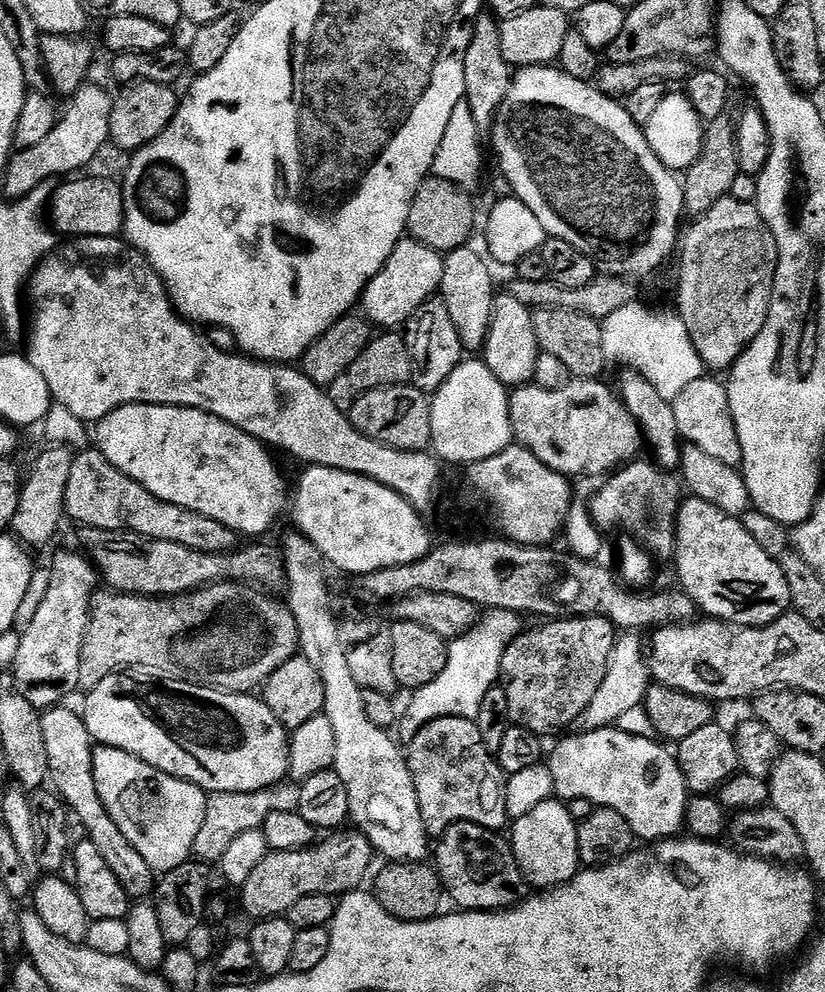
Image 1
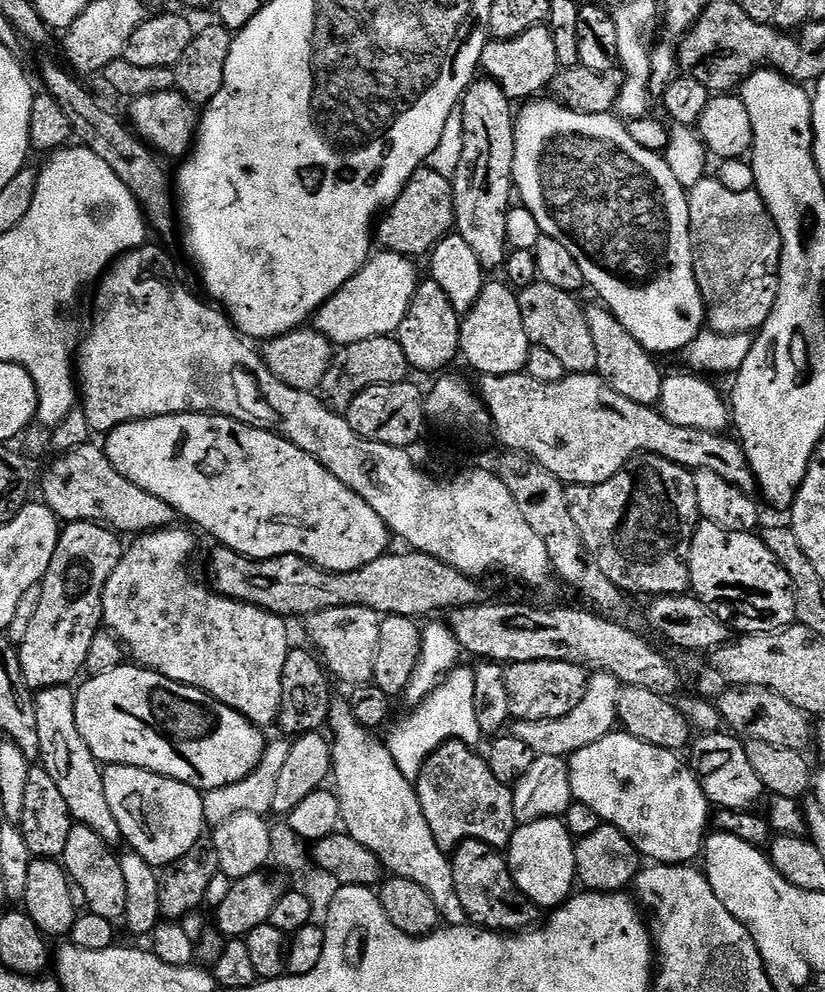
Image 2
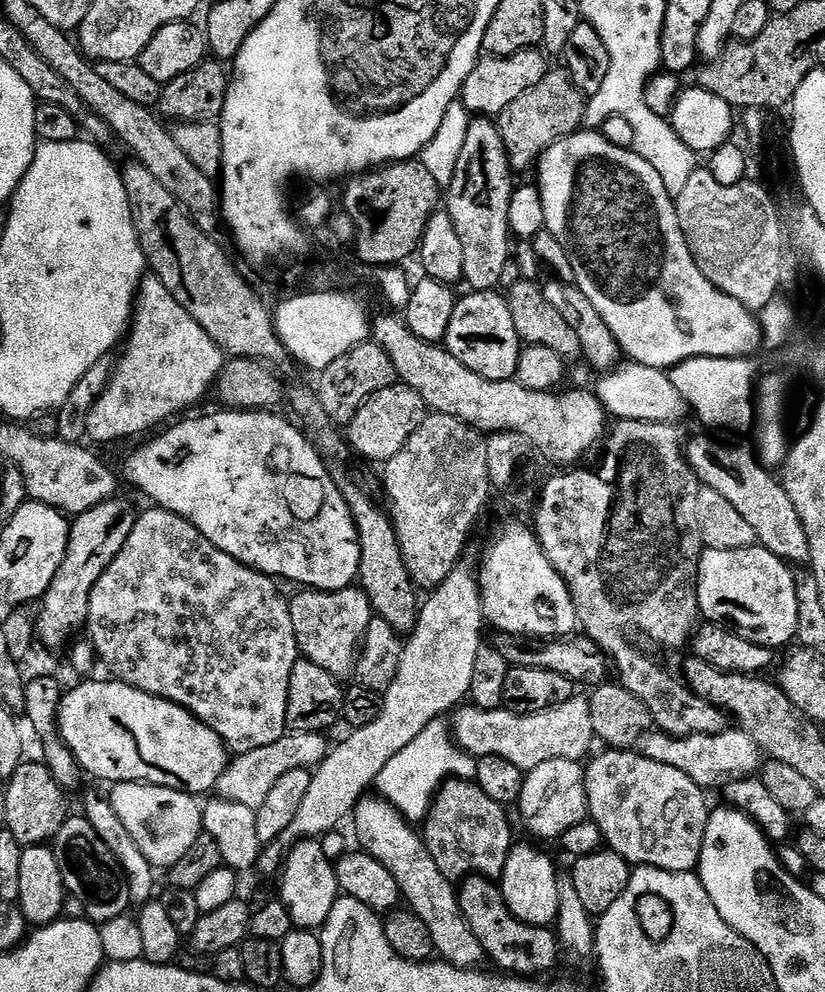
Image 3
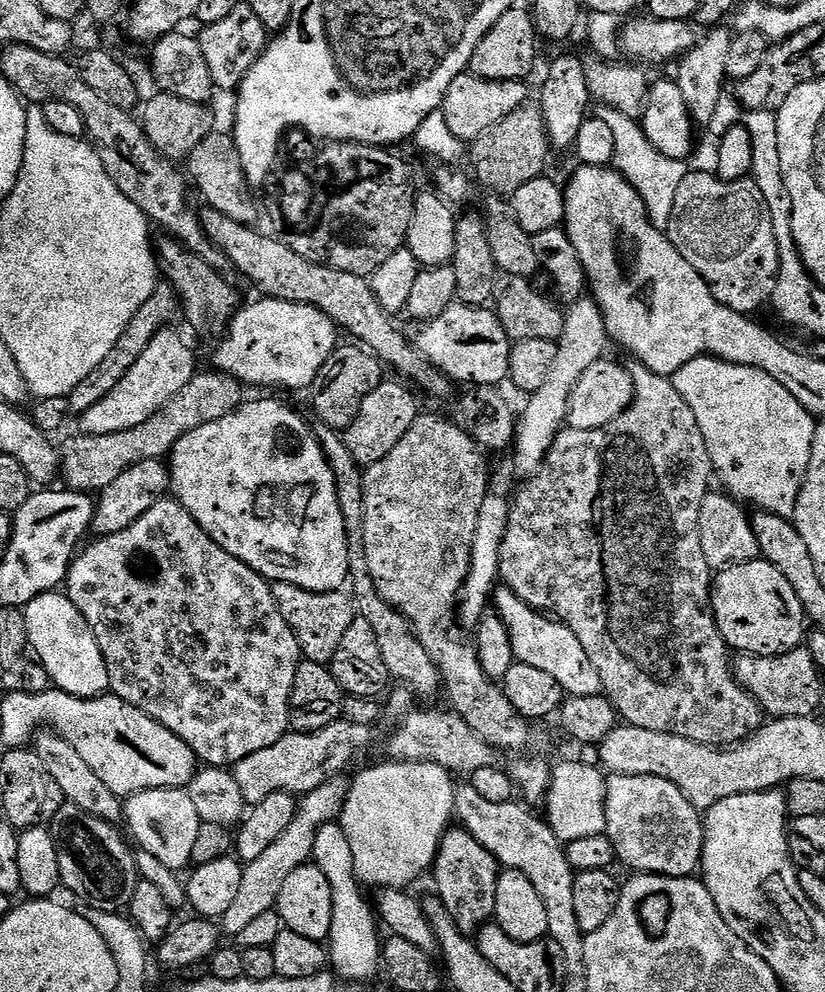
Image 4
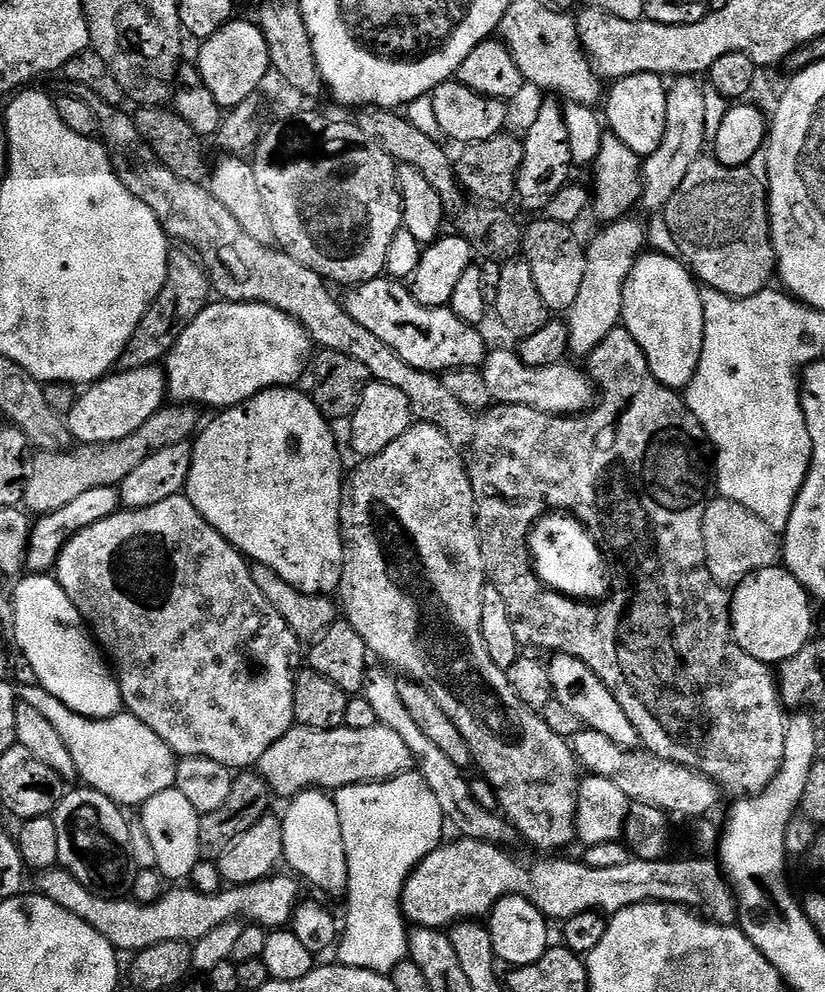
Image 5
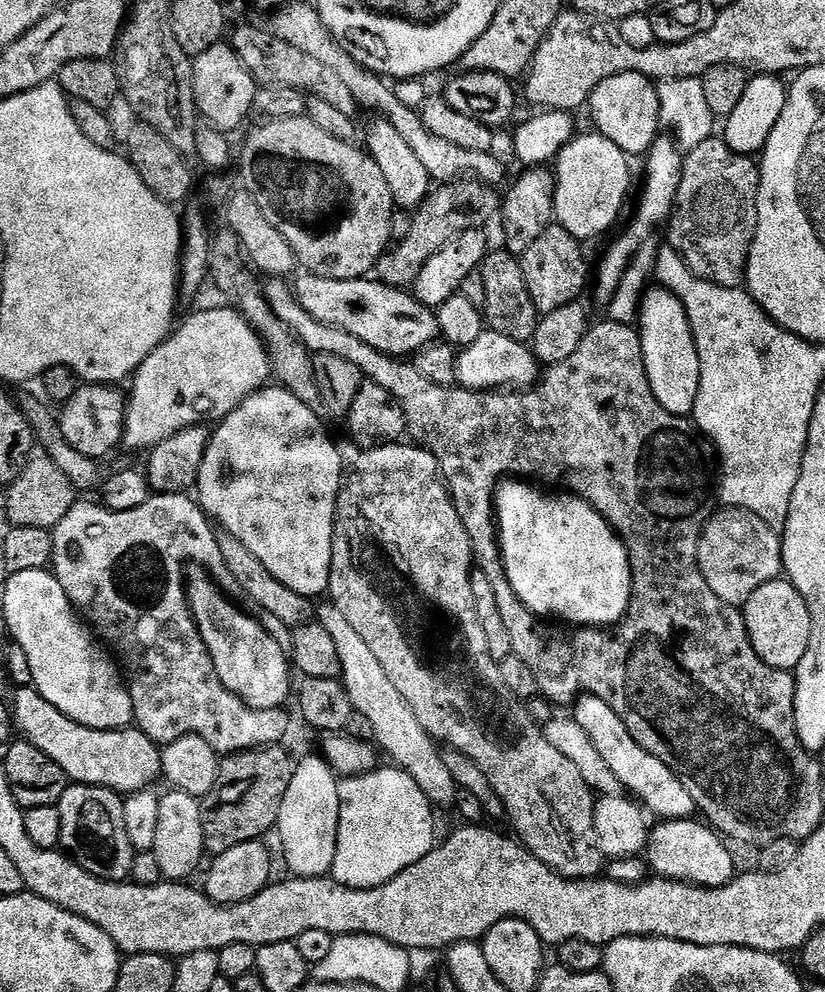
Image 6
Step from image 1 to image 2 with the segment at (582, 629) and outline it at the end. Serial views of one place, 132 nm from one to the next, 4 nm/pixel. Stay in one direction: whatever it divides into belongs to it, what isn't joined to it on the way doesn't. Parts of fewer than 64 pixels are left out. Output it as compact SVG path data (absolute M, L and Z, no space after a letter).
M539 660L538 662L518 662L507 665L504 669L506 692L509 695L509 710L513 721L529 720L557 720L582 698L588 689L589 669L583 668L580 664L570 662L554 662L553 660Z

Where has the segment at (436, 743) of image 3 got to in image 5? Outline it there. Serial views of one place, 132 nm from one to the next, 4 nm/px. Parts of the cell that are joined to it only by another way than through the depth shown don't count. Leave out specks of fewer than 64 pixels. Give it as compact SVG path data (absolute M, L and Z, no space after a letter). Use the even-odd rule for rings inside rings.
M419 771L403 772L393 780L381 780L372 792L380 804L371 808L368 805L367 783L351 784L345 788L335 789L334 799L338 818L342 826L342 842L346 850L346 862L348 863L348 913L342 916L342 935L335 945L335 959L346 966L354 966L371 972L390 974L402 961L408 959L408 933L409 925L406 923L404 914L400 910L400 895L404 884L408 881L408 875L416 869L416 865L441 843L446 821L443 815L432 816L434 801L430 786L425 782ZM372 812L384 819L388 828L368 828L368 819Z

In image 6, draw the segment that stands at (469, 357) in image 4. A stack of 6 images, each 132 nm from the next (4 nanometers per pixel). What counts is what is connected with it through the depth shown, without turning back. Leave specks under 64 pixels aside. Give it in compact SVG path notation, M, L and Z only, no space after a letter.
M300 274L295 277L294 291L306 314L332 328L346 330L346 334L354 334L354 338L362 338L366 346L374 346L388 356L411 357L433 343L438 336L433 309L418 302L411 291L392 288L376 278L331 280Z

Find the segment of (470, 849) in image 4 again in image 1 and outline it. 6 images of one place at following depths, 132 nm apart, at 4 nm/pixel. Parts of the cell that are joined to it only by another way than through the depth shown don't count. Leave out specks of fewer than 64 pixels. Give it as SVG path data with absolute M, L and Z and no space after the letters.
M440 716L437 720L431 720L426 726L422 726L422 730L418 730L418 734L414 734L412 740L407 741L406 759L429 837L439 838L450 825L458 822L474 822L492 832L500 832L509 827L506 773L501 770L495 755L486 748L485 742L482 742L475 720L467 720L461 716Z

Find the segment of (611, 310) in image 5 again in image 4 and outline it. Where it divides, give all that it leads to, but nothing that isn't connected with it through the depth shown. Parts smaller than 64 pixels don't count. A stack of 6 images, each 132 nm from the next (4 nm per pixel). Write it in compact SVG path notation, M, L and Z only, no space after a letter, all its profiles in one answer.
M591 298L576 300L567 305L563 313L564 325L562 326L558 346L558 359L550 370L542 390L531 393L527 397L528 405L524 413L520 412L516 422L514 451L512 456L512 468L520 475L520 478L531 478L539 472L548 456L548 451L556 441L556 435L565 427L568 419L568 403L574 386L578 386L578 378L594 366L594 362L605 359L604 352L610 345L608 327L604 321L602 310L596 301Z

